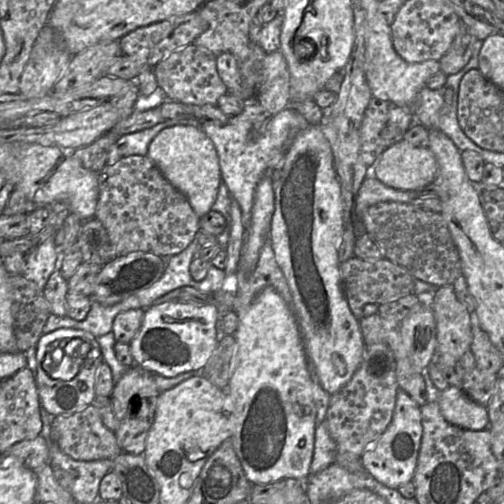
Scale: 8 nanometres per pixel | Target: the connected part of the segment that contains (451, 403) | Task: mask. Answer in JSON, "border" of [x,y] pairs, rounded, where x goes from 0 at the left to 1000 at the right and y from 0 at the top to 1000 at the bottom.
{"border":[[[891,764],[869,792],[877,823],[891,839],[929,853],[960,853],[972,843],[968,815],[915,770]]]}

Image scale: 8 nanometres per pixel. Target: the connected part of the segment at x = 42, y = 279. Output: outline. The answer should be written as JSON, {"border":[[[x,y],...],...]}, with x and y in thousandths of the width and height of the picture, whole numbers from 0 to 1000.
{"border":[[[105,468],[54,502],[46,548],[87,573],[97,550],[111,536],[113,508],[115,492]]]}

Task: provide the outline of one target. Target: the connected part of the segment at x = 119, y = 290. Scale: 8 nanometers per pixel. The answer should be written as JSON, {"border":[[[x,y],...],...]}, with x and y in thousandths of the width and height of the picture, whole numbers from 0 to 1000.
{"border":[[[278,498],[260,500],[220,516],[202,530],[190,550],[181,601],[188,597],[206,607],[222,607],[294,573],[321,550],[327,538],[327,518],[329,512],[315,506]]]}

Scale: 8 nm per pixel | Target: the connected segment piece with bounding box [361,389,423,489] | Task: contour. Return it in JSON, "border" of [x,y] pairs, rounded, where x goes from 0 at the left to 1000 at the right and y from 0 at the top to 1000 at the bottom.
{"border":[[[792,772],[778,835],[758,863],[722,895],[722,931],[750,956],[776,970],[819,952],[837,869],[835,806],[802,774]]]}

